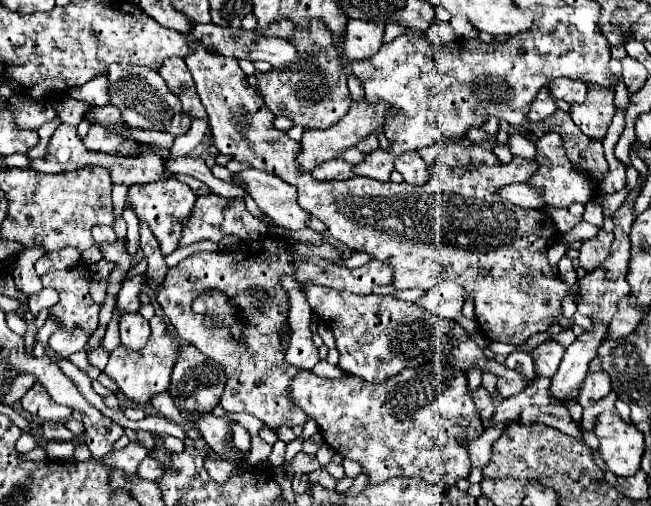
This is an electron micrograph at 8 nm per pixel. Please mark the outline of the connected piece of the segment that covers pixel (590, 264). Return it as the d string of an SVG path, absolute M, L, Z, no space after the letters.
M600 231L598 237L584 241L584 245L580 249L580 255L578 255L578 261L580 261L580 267L586 273L594 271L596 267L600 267L604 263L604 259L608 257L608 249L612 245L612 239L614 239L612 233Z

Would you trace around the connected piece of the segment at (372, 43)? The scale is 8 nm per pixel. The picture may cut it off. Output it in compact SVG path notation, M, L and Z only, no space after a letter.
M348 19L346 29L348 31L344 37L344 55L348 61L368 59L382 45L382 35L384 35L382 23Z

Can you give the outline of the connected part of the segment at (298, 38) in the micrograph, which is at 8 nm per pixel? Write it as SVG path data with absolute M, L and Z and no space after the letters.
M286 19L282 23L270 23L270 31L262 31L262 35L274 39L290 39L294 45L298 45L298 51L302 51L302 55L310 55L310 59L298 59L298 63L292 63L290 67L278 67L268 73L254 73L256 87L274 115L286 115L294 123L304 125L304 129L326 129L340 121L350 109L352 99L346 87L342 57L332 41L330 31L326 31L326 25L314 19L310 27L294 27L294 23Z

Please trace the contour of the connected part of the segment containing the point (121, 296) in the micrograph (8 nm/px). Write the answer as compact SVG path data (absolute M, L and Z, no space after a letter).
M136 275L132 279L126 279L122 283L122 289L118 293L118 301L116 307L120 309L120 315L124 313L132 313L138 311L138 291L146 285L146 275Z

